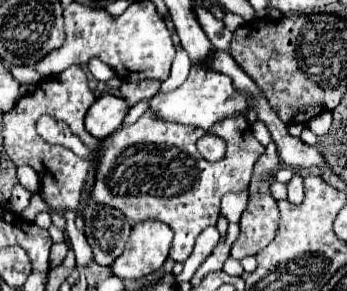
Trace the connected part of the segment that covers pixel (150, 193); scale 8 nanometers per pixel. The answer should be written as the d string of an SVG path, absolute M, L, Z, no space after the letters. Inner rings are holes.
M146 112L136 124L120 128L100 140L98 152L90 150L60 120L42 116L36 128L50 144L66 146L80 158L92 156L92 162L98 160L96 178L90 188L94 202L116 206L132 226L144 220L160 220L168 224L174 232L170 246L170 258L174 262L184 262L190 256L198 234L216 224L222 196L226 192L242 192L250 184L254 162L264 154L264 146L252 136L250 124L244 116L230 116L210 126L210 130L200 130L164 122L162 118L152 116L152 112ZM206 132L226 142L224 158L214 164L204 160L196 148L196 142Z

